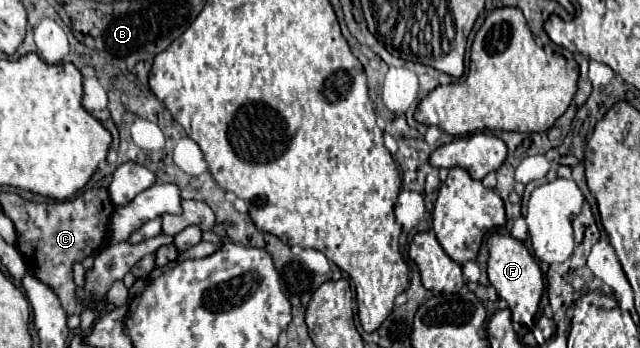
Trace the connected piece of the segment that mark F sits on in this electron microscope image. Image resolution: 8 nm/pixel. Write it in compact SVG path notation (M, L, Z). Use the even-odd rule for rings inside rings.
M493 233L487 239L487 247L489 247L489 267L487 267L489 281L497 289L499 297L507 301L507 305L509 305L509 309L513 313L513 321L515 323L533 321L533 317L535 317L535 313L539 309L543 287L545 287L539 263L531 257L531 253L523 245L523 241L511 237L511 235Z

